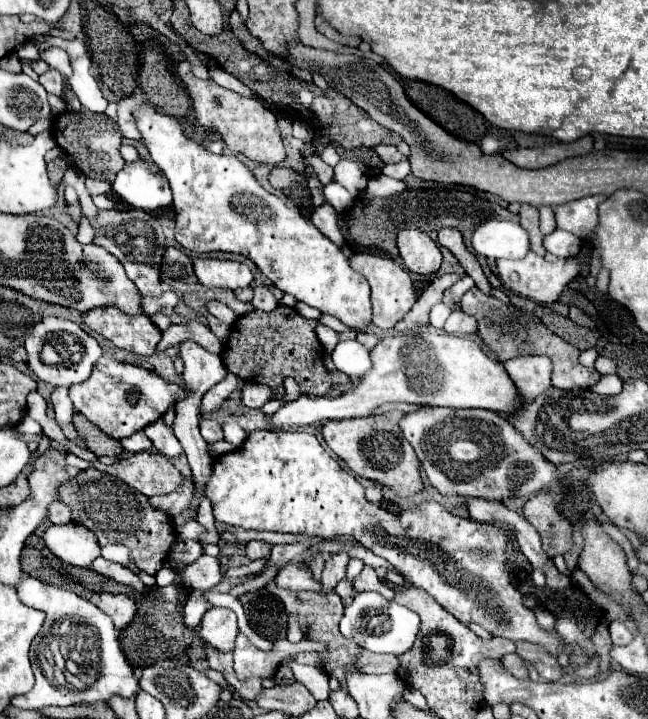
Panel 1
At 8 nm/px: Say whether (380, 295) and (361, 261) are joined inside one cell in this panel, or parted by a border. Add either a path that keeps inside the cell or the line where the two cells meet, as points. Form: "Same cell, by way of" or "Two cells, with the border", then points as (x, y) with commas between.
Same cell, by way of (371, 278)

